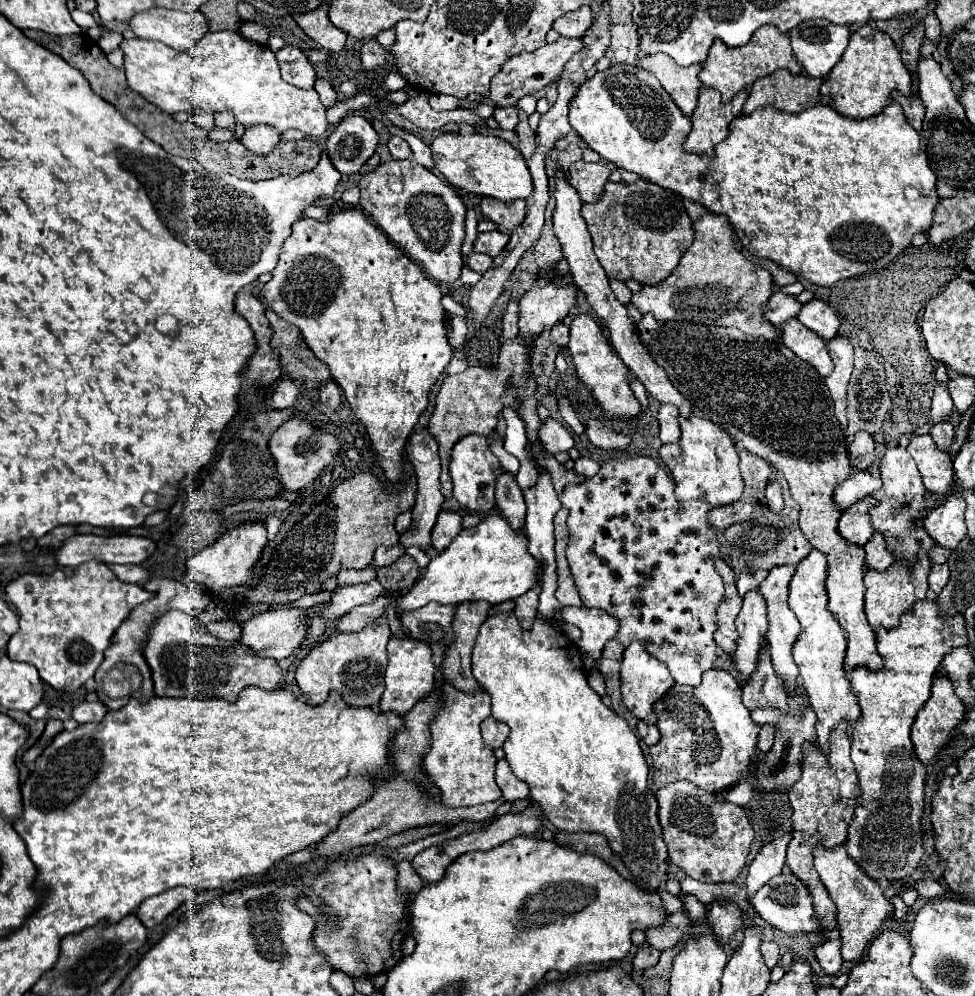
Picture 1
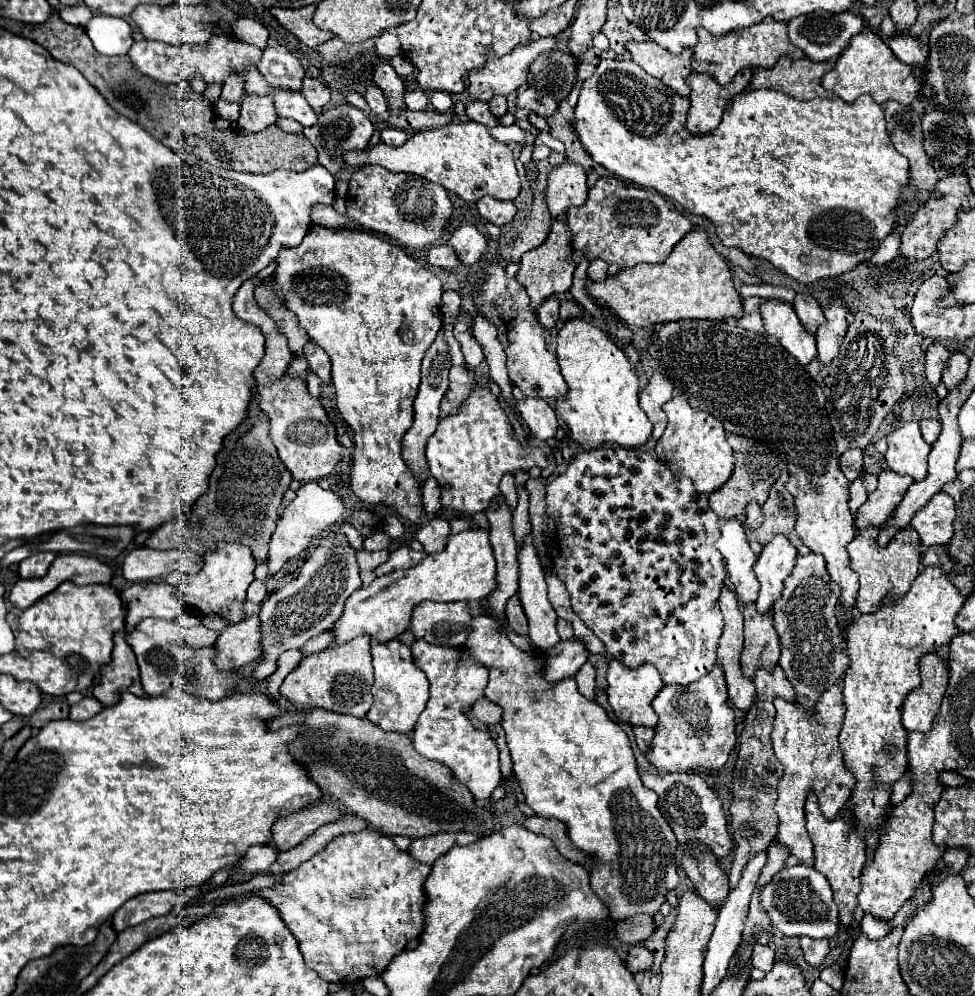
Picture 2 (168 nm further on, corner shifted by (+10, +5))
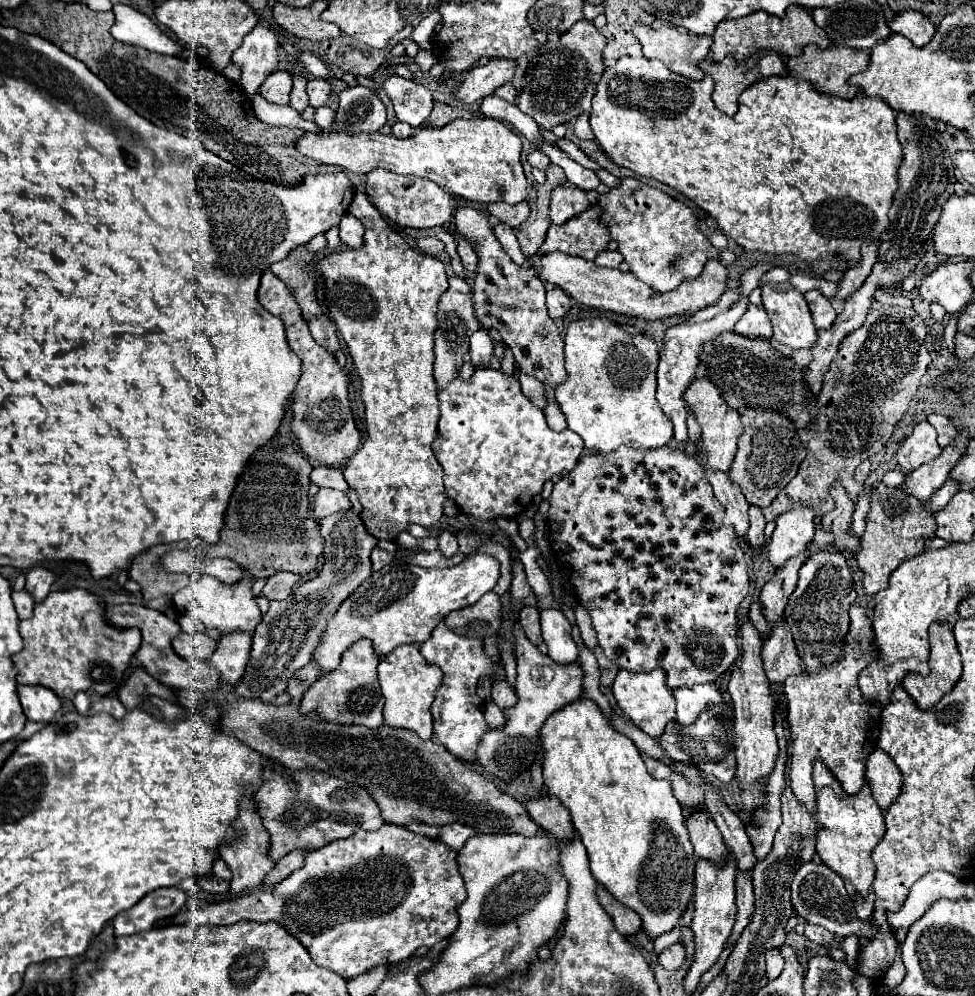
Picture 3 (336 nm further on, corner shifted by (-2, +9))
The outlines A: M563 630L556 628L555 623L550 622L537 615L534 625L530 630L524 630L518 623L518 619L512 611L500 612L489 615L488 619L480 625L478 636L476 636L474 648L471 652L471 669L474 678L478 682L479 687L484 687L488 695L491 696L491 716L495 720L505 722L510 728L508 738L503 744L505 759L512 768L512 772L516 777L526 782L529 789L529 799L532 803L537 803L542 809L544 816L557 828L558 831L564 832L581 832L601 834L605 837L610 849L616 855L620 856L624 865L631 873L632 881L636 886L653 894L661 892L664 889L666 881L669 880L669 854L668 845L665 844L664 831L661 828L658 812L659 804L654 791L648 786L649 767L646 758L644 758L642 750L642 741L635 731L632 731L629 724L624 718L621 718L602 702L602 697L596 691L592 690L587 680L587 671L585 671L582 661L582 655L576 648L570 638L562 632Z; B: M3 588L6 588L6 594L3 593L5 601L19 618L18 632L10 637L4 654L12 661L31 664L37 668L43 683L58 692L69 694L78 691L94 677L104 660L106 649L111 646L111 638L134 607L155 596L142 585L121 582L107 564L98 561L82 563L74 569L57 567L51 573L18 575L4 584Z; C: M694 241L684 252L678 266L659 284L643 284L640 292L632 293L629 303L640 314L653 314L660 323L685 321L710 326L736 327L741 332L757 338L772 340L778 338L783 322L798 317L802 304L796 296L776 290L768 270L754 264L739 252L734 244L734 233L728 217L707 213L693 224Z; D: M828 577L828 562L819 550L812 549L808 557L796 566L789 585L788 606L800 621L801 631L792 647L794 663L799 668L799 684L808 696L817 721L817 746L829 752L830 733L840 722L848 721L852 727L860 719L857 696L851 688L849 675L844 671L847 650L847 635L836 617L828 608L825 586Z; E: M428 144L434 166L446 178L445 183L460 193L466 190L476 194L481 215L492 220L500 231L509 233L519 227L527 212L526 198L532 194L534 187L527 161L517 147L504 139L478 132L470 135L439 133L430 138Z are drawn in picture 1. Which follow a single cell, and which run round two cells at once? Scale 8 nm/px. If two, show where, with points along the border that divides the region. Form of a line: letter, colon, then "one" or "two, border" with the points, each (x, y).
A: one
B: one
C: two, border (775, 289), (767, 299), (762, 309), (762, 314), (778, 327)
D: one
E: two, border (478, 198), (487, 196), (502, 201), (516, 198), (525, 200)

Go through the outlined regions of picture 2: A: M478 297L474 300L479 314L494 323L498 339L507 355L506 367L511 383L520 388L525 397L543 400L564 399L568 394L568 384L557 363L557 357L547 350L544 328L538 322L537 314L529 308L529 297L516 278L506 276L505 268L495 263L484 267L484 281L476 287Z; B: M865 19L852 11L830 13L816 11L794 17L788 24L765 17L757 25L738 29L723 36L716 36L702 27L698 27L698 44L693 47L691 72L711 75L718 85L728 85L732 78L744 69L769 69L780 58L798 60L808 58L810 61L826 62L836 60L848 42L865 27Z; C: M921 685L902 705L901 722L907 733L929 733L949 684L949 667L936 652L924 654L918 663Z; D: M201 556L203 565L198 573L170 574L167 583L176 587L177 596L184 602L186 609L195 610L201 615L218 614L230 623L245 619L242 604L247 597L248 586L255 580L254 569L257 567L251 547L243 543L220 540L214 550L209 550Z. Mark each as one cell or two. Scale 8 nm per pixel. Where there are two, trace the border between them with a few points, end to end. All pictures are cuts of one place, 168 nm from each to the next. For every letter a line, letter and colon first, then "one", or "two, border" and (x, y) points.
A: one
B: two, border (787, 24), (788, 39), (805, 57)
C: one
D: one

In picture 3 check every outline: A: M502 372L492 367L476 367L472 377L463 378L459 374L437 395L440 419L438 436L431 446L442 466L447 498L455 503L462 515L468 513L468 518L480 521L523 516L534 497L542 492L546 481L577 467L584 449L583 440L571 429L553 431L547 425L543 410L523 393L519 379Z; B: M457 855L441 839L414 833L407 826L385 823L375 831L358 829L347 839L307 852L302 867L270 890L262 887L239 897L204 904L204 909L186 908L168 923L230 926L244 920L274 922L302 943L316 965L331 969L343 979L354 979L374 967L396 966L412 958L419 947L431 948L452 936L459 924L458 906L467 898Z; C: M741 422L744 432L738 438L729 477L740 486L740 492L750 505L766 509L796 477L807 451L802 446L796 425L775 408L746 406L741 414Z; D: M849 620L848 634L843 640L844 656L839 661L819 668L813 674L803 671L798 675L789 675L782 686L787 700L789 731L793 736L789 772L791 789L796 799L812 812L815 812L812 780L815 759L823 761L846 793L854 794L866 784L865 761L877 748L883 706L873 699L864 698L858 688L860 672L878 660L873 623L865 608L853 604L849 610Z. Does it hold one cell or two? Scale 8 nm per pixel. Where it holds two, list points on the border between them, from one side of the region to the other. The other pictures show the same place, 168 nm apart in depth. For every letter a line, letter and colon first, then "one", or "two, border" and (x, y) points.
A: one
B: one
C: one
D: one

